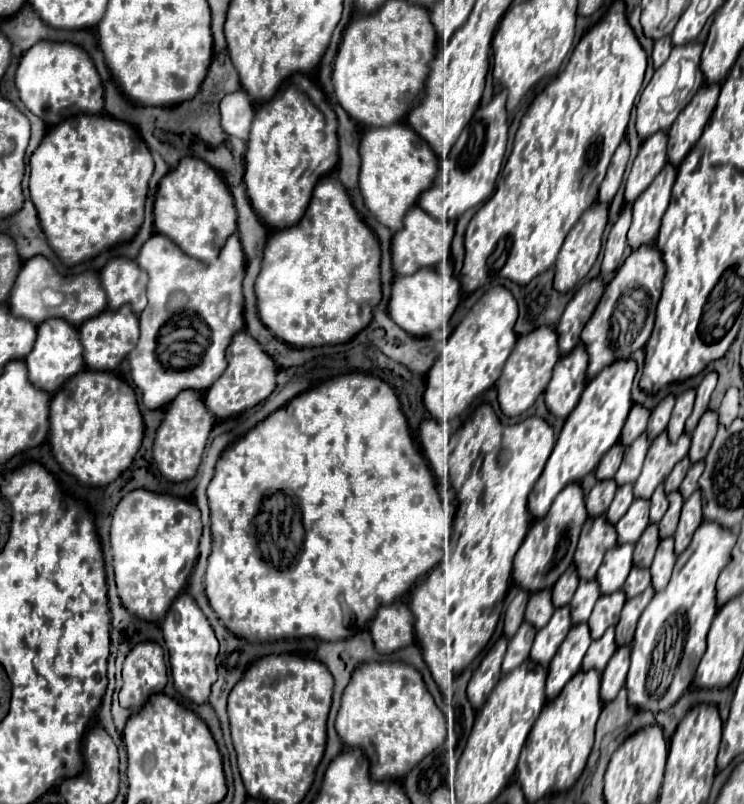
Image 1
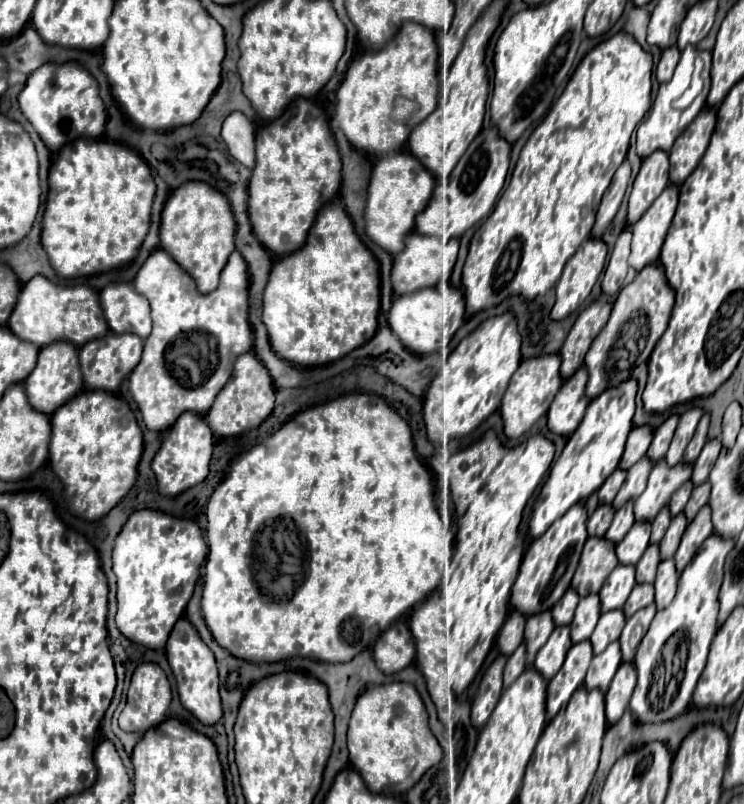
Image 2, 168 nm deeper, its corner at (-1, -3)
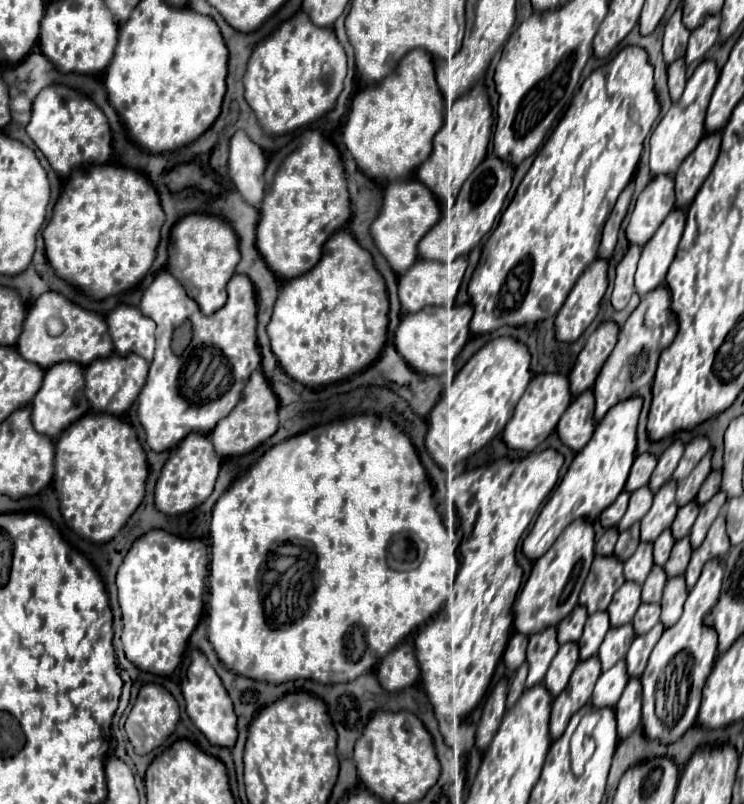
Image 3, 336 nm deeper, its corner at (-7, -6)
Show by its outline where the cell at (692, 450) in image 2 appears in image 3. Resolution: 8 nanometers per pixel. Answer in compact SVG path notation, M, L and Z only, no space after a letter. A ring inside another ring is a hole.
M712 448L706 452L704 460L700 460L700 464L696 464L696 468L692 470L692 474L686 480L678 482L678 492L676 492L678 506L684 506L686 502L690 502L690 500L696 498L700 484L704 482L704 478L708 476L708 472L712 470L710 468L710 458L712 458Z

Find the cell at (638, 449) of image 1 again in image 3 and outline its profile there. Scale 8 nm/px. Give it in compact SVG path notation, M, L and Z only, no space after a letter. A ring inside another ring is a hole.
M642 486L642 488L634 490L630 494L630 504L628 504L628 510L626 510L624 518L618 524L618 530L626 530L636 520L642 520L642 516L650 510L650 506L652 506L652 490L648 486Z

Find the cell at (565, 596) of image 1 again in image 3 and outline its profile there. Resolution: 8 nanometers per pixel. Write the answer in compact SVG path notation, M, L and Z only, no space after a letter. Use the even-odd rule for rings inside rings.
M576 606L572 610L572 616L568 616L568 620L562 620L558 624L558 642L566 644L566 642L578 642L578 638L582 636L582 628L586 622L588 614L584 606Z

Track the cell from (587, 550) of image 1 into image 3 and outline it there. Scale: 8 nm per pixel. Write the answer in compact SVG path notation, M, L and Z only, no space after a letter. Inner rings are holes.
M596 556L580 592L580 604L588 614L606 610L614 592L624 584L622 560L616 556Z

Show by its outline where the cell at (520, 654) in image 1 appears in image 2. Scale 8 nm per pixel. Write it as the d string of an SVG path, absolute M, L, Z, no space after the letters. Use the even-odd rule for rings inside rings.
M524 643L508 657L506 669L504 669L504 689L508 689L526 669L526 647Z

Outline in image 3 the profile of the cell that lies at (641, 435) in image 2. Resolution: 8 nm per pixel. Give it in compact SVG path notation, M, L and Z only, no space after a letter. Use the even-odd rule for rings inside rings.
M638 454L634 464L632 464L632 472L628 476L628 484L626 484L626 490L628 492L634 492L638 490L640 486L644 486L652 474L652 470L656 468L656 456L654 454Z

